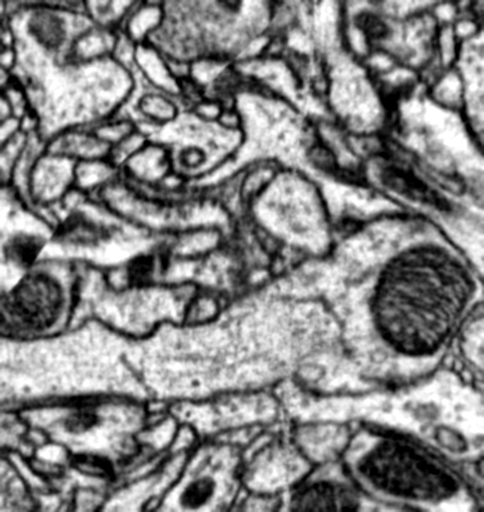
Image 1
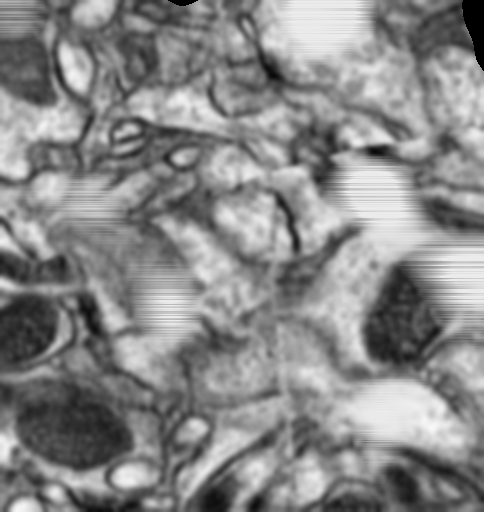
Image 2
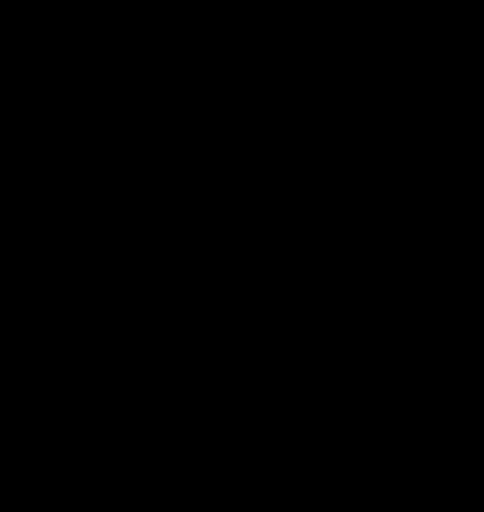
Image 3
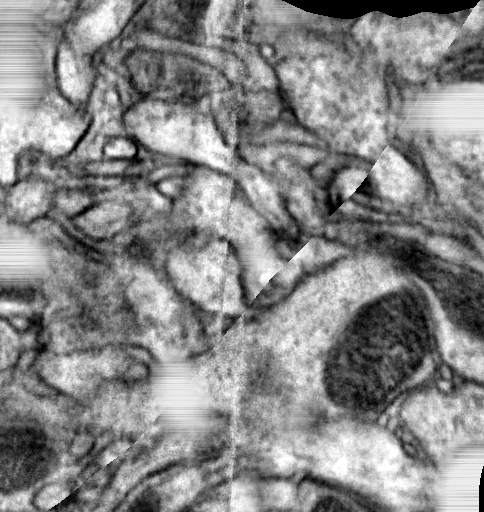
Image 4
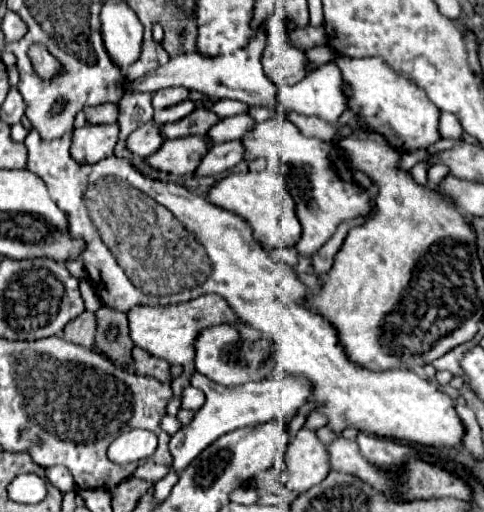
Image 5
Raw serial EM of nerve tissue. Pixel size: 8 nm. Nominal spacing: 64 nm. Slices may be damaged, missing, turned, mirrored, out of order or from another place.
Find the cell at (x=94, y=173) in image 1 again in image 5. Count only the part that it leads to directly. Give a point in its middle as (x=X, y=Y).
(x=143, y=143)

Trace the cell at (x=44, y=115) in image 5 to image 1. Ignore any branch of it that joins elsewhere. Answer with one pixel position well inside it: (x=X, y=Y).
(x=62, y=95)

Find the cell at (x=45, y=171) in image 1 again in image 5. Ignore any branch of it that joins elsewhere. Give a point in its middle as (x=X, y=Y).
(x=92, y=144)

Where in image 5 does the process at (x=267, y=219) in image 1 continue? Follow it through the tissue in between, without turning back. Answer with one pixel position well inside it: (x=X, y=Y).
(x=262, y=199)

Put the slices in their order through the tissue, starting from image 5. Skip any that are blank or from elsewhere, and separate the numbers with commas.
5, 2, 4, 1

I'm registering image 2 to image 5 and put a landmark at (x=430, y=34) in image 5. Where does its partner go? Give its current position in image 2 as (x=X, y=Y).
(x=377, y=53)

